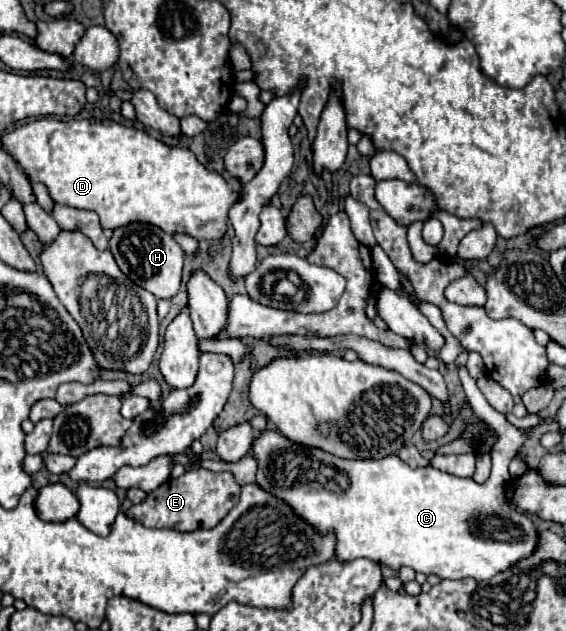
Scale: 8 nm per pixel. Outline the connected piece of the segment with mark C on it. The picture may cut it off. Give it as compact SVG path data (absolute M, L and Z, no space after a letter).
M462 366L458 370L462 388L470 406L474 408L476 416L490 424L496 434L498 442L492 450L492 474L486 482L478 484L472 478L458 478L448 472L428 468L410 468L404 464L396 454L386 456L382 460L344 460L336 458L324 450L294 444L284 438L280 432L268 430L260 434L254 442L254 456L258 460L258 474L256 482L270 490L276 498L290 502L294 512L300 518L306 518L316 530L334 528L338 536L336 558L338 560L354 560L354 558L370 558L378 564L386 564L394 570L402 566L410 566L422 574L436 574L438 578L474 578L474 580L490 580L492 576L512 568L516 562L534 554L538 546L538 528L534 526L532 518L520 512L502 492L506 492L506 484L512 480L508 474L508 464L516 456L518 448L528 440L532 428L516 428L506 420L504 414L496 412L478 390L476 380L468 374Z

